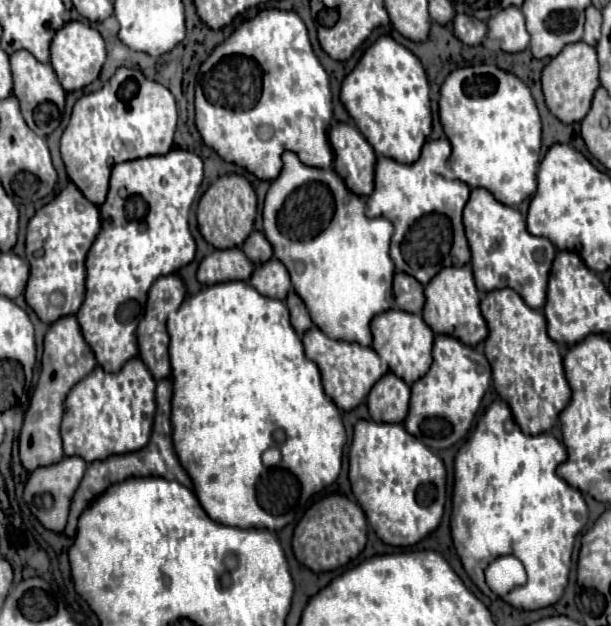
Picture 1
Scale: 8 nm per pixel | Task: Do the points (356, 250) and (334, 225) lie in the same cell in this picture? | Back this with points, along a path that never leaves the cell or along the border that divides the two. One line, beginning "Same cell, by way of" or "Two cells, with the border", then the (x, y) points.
Same cell, by way of (339, 254)

